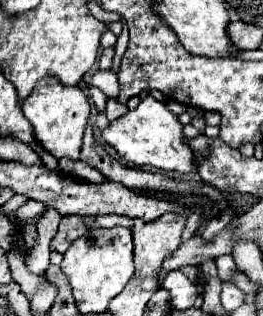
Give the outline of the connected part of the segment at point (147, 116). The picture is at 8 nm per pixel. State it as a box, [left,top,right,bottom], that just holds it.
[101,96,193,172]

